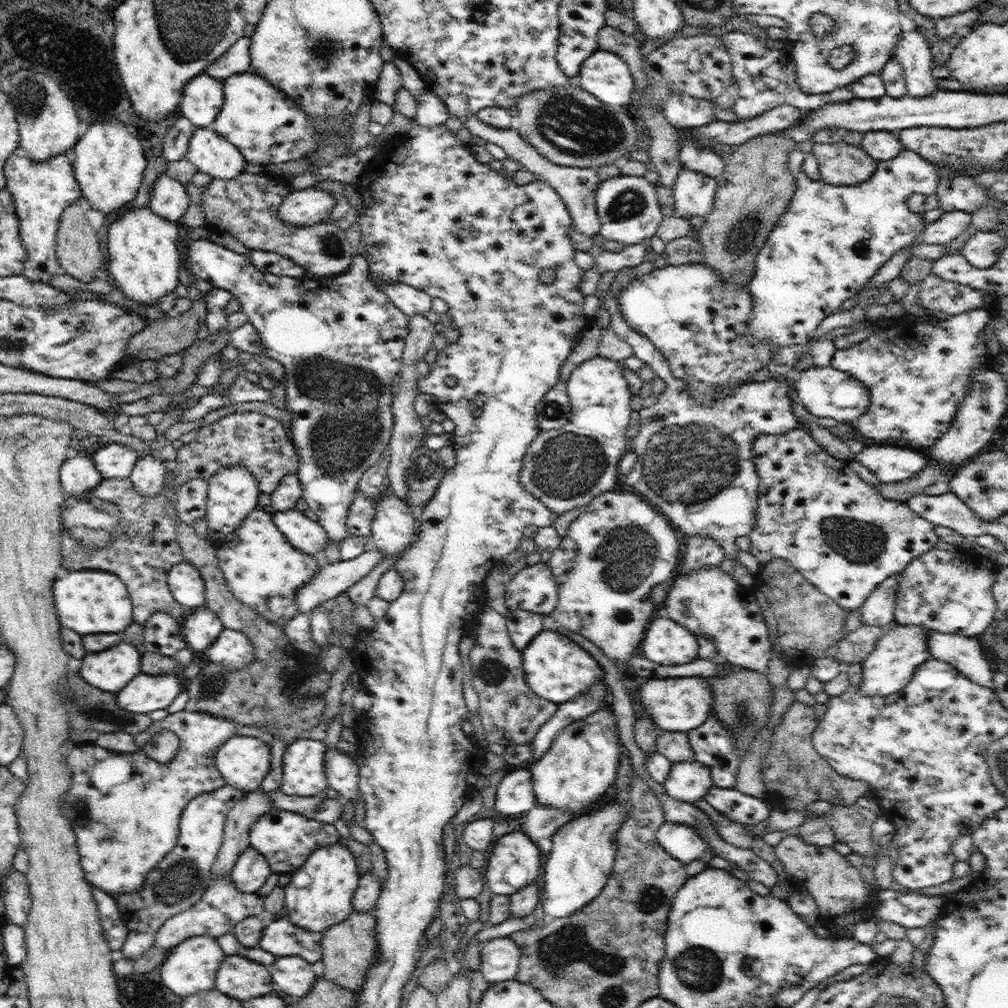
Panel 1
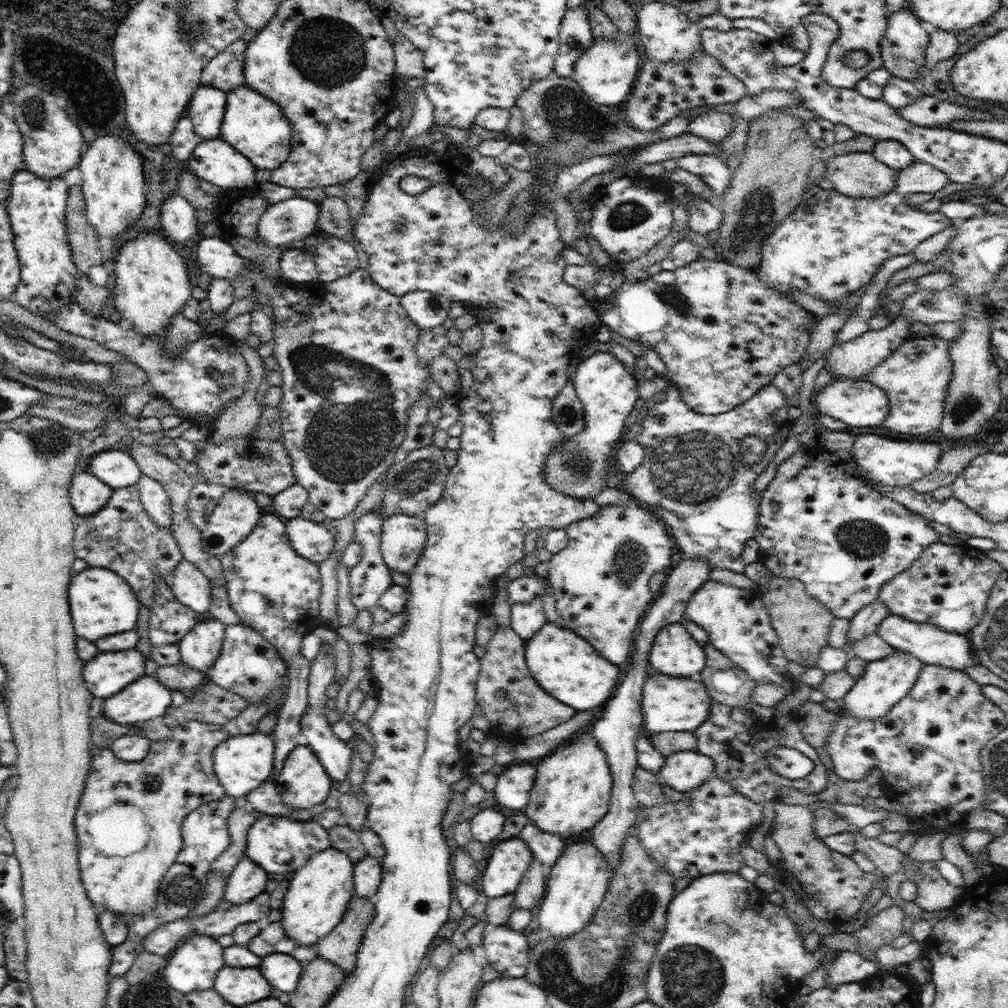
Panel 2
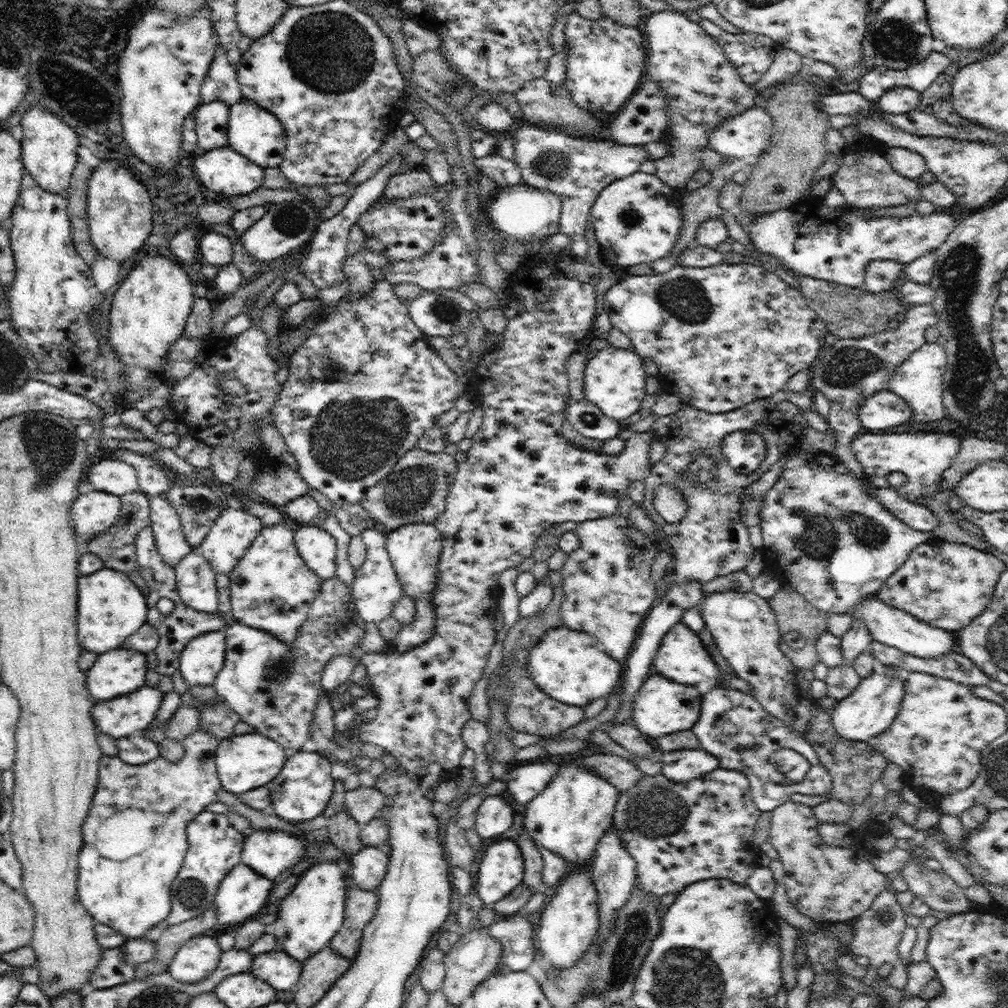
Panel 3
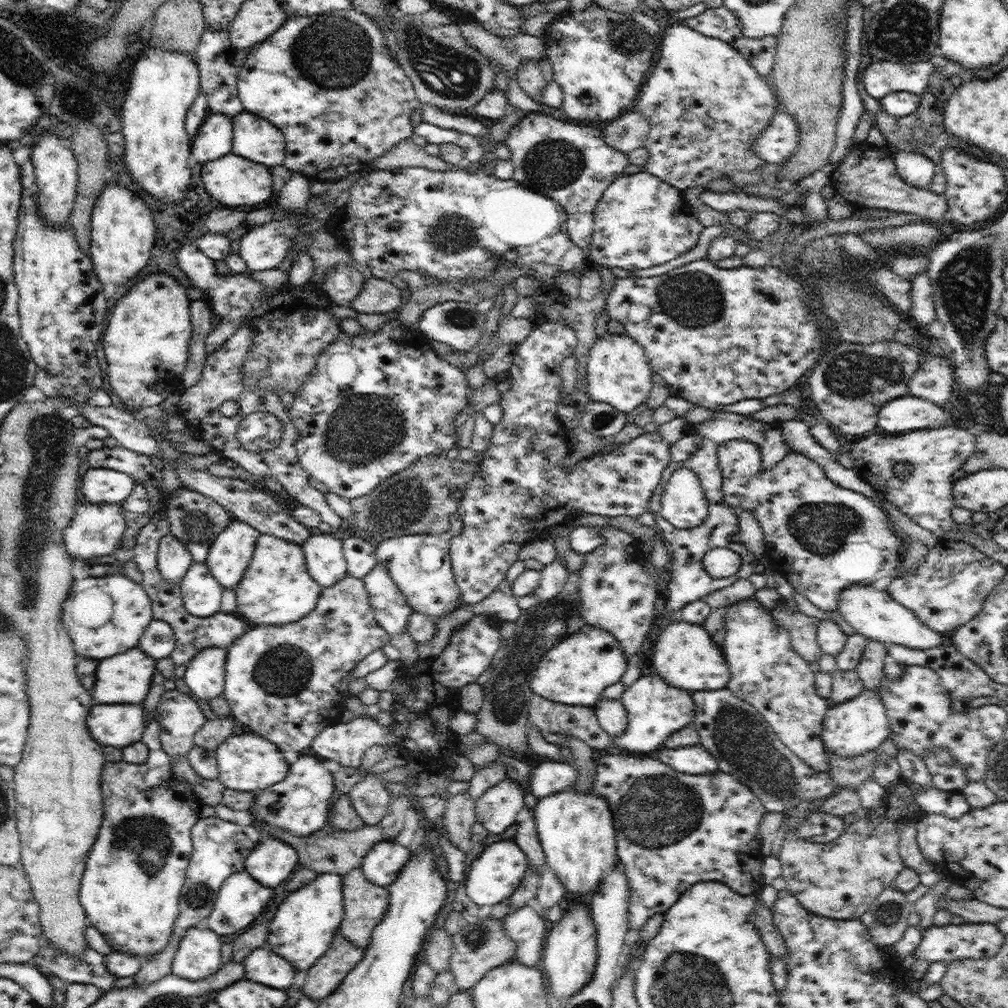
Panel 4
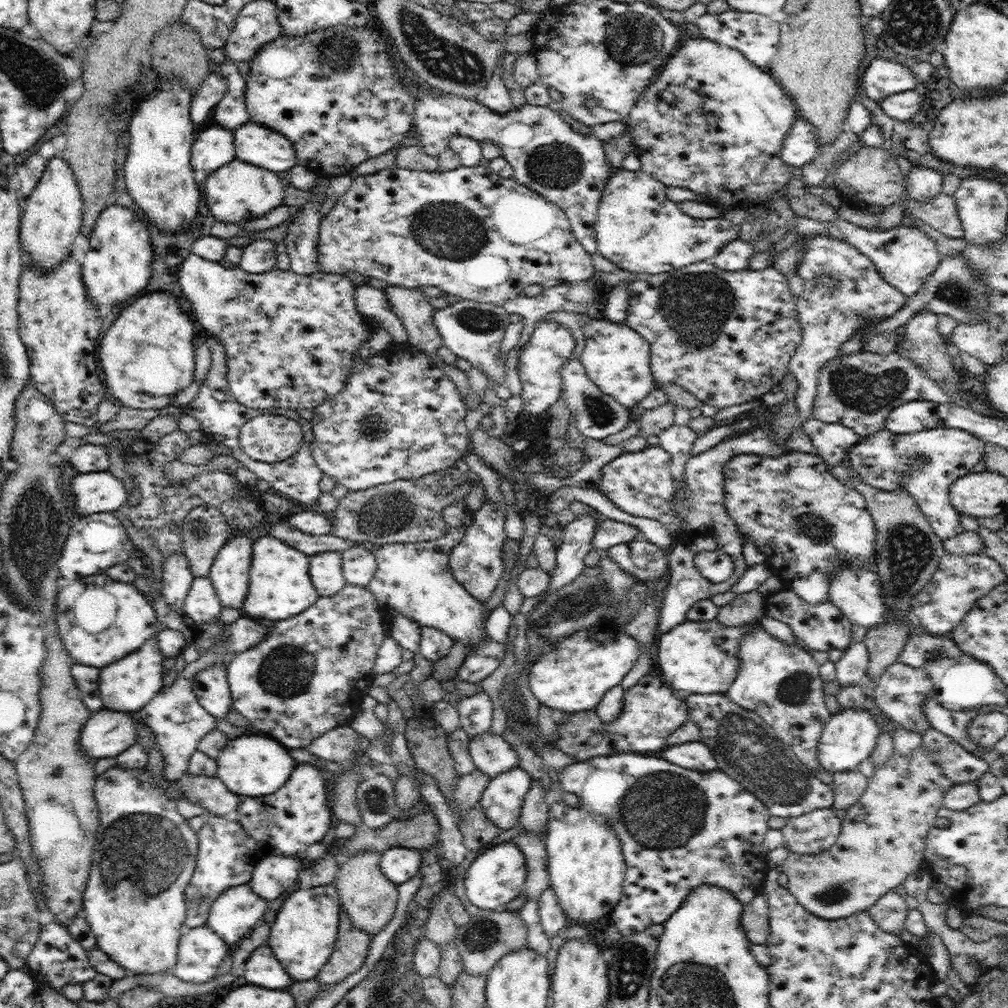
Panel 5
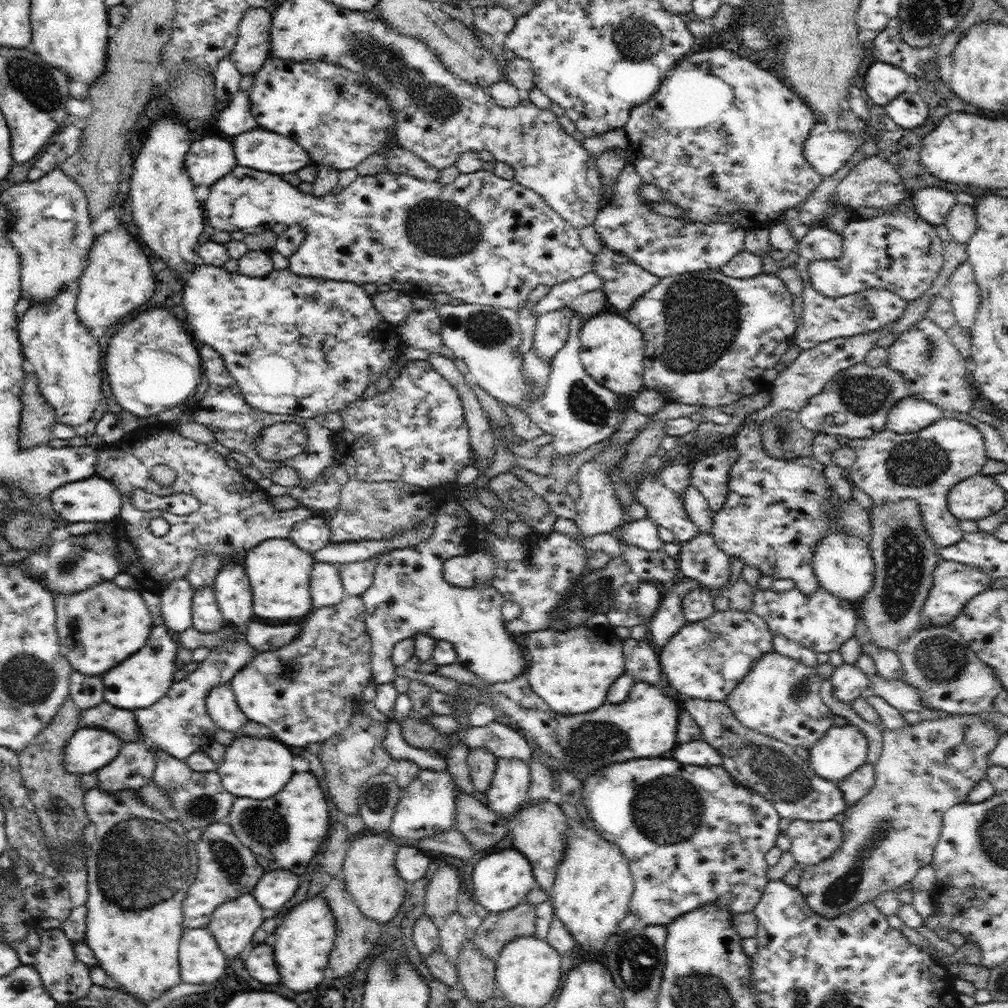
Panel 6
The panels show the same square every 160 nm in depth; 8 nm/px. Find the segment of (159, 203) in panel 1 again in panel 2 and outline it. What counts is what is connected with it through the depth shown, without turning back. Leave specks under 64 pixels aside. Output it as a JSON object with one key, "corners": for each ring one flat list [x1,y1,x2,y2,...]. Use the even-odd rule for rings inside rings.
{"corners":[[177,191,172,198,163,202,160,215,165,236,172,242,187,243,198,234,198,222,195,206]]}

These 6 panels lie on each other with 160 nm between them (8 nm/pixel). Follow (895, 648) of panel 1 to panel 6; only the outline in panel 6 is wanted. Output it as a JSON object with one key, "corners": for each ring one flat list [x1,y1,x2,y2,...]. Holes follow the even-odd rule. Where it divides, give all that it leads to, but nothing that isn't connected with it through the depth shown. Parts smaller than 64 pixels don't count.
{"corners":[[849,723,844,726,834,724,825,734,825,738,820,738,809,748,809,765,821,778,832,783,840,783,867,762,867,748,867,738,857,726]]}

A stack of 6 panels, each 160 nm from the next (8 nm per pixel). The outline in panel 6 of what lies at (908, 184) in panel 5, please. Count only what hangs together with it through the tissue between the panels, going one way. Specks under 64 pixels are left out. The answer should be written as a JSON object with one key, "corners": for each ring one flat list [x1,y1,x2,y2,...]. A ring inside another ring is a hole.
{"corners":[[922,186,910,194,909,202,926,222,944,224,957,200,950,190,939,186]]}

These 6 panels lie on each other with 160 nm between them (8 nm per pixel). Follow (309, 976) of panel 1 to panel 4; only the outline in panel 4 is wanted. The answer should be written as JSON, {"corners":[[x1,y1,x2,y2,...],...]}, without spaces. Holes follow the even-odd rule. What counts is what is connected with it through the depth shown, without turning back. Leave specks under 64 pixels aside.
{"corners":[[258,947,244,960,245,978,275,989,292,986,297,970,272,949]]}

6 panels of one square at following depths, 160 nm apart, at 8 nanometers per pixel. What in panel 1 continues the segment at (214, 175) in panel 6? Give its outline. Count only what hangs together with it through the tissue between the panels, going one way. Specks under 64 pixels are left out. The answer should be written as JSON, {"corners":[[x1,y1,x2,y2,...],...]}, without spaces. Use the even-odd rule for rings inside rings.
{"corners":[[205,72,185,84,178,106,180,116,196,126,211,127,220,114,223,101,223,81]]}

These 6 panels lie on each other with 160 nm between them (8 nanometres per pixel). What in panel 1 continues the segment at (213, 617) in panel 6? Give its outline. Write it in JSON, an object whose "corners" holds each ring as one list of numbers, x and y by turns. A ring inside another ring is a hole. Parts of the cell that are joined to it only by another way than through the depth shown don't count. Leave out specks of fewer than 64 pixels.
{"corners":[[183,560,168,572,168,586,171,595,180,603,182,617,192,614,200,606,205,606,205,582,195,566]]}

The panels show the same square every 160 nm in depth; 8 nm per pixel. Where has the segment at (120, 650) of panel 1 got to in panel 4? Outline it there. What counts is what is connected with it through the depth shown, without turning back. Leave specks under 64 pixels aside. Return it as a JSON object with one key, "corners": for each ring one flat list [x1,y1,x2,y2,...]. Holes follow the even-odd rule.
{"corners":[[138,646,127,650,124,654,116,654,112,658,104,658,96,670,96,686,94,686,94,702,102,704,141,704,150,690,152,675,156,671,155,658,138,650]]}

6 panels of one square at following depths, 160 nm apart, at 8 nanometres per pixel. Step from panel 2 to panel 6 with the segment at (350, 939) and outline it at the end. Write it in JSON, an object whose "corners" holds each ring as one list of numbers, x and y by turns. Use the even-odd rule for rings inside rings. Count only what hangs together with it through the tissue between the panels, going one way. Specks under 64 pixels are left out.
{"corners":[[382,834,360,836,350,843,343,864,342,880,353,896,360,914,380,924,392,921,407,897,408,883,400,876,395,865,398,848,396,842,391,842,388,837,383,838]]}

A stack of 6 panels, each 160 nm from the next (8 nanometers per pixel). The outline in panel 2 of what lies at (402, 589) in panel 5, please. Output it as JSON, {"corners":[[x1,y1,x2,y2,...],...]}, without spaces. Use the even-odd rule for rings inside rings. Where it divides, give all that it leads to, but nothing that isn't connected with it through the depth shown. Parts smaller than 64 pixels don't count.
{"corners":[[393,514,384,517,381,551,386,564,393,571,410,575,427,541,423,516]]}

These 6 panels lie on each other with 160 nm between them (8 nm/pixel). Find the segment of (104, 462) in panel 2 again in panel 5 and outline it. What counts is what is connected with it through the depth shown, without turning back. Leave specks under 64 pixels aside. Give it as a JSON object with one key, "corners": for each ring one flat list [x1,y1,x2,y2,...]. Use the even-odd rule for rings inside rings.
{"corners":[[107,470,78,473,69,491,75,500,74,517,116,512,128,497,124,483]]}

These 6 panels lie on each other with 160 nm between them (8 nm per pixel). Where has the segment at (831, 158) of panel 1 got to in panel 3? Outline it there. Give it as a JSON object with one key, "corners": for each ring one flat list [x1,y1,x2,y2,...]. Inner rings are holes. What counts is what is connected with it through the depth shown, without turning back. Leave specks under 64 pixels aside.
{"corners":[[871,151,862,154,844,154,843,161,838,170,830,176,833,185,838,189,850,206,860,209,898,206,923,199,921,186,916,180,898,174,886,160,884,154,872,154]]}

